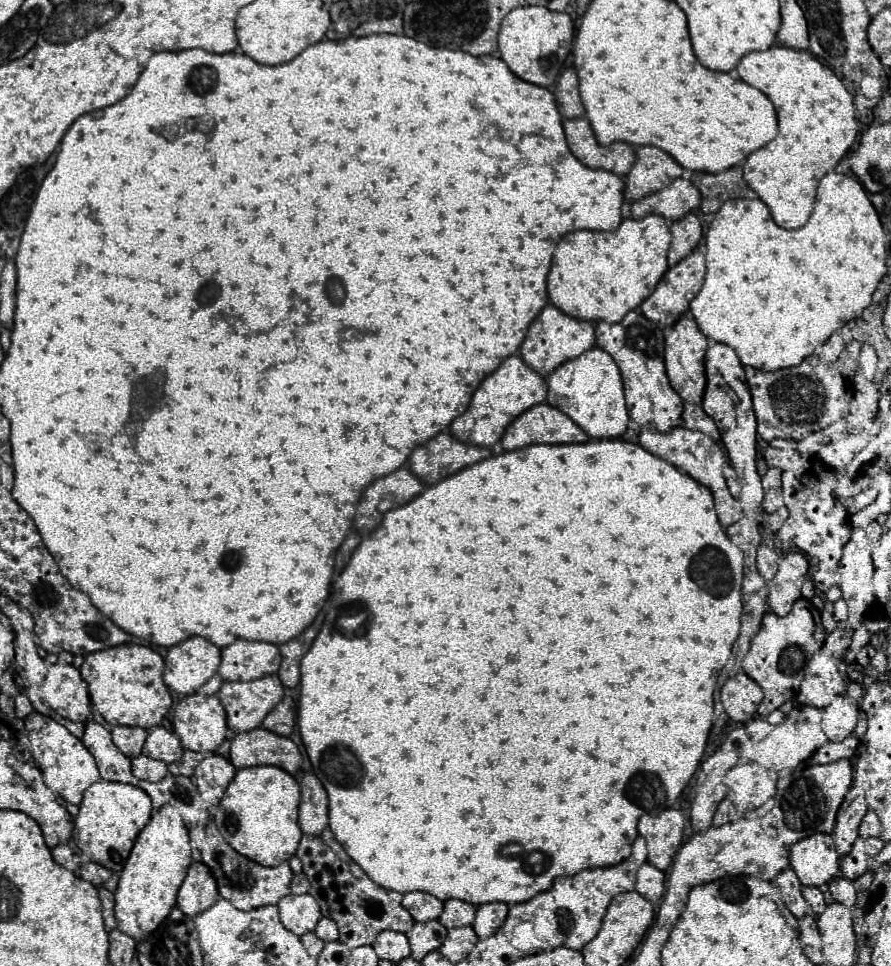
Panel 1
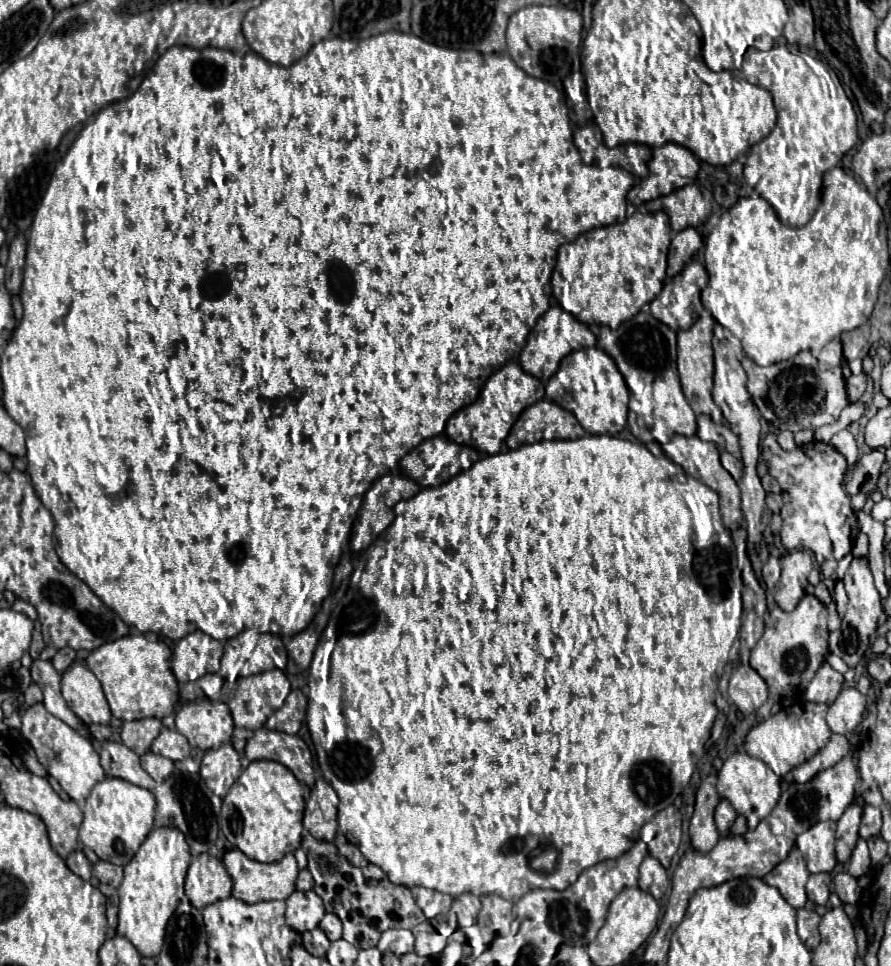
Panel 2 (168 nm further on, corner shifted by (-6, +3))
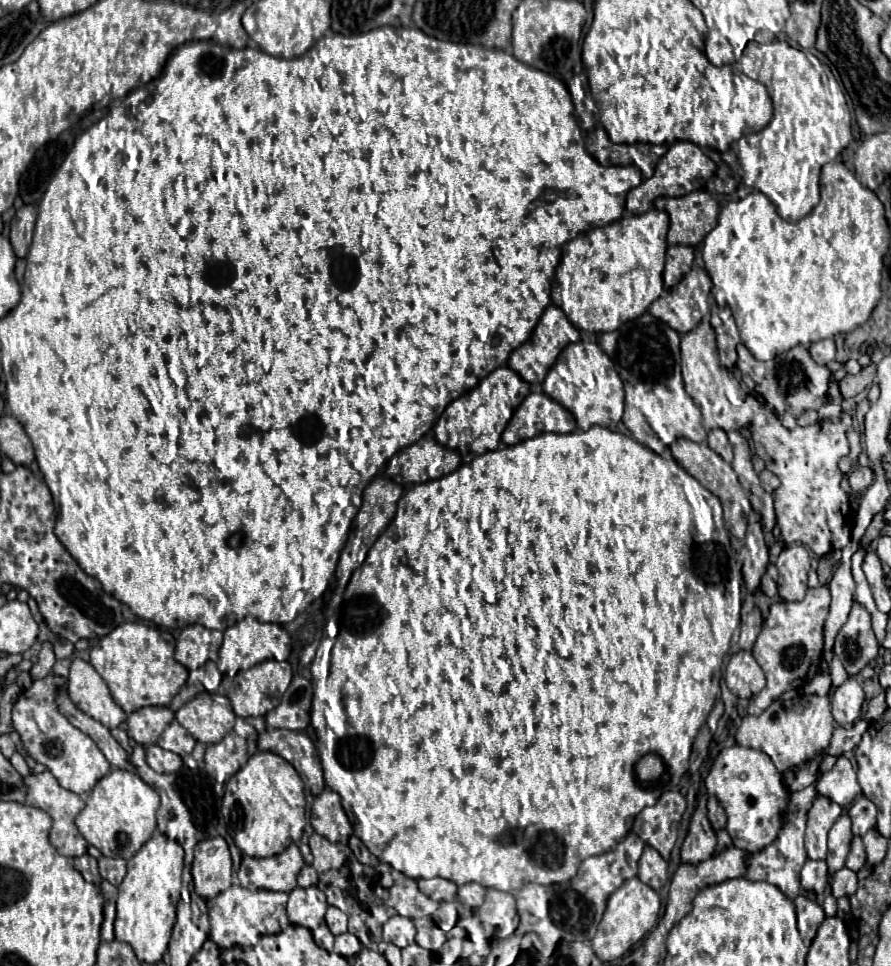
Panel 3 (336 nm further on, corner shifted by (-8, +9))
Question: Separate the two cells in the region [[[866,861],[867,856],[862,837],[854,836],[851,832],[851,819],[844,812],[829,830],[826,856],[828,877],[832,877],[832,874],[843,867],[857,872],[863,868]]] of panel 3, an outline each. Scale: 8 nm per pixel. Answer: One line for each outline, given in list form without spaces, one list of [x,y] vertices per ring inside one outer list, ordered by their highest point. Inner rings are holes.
[[[844,812],[829,830],[828,853],[826,856],[829,878],[845,867],[852,838],[854,838],[854,834],[851,832],[851,819]]]
[[[854,836],[852,838],[849,855],[847,855],[847,861],[845,867],[853,872],[861,870],[866,864],[867,856],[865,851],[865,845],[863,845],[862,837]]]

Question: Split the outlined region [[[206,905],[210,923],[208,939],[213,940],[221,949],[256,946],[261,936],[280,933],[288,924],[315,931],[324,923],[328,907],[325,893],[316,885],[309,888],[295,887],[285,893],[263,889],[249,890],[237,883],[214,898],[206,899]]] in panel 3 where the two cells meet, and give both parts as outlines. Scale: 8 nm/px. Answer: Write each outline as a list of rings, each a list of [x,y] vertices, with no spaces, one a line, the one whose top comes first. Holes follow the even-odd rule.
[[[234,883],[214,898],[206,899],[210,931],[208,939],[221,949],[256,946],[259,938],[281,932],[288,925],[286,903],[289,894],[272,890],[249,890]]]
[[[318,886],[295,887],[288,894],[286,913],[289,924],[315,931],[321,923],[324,923],[328,903],[325,893]]]

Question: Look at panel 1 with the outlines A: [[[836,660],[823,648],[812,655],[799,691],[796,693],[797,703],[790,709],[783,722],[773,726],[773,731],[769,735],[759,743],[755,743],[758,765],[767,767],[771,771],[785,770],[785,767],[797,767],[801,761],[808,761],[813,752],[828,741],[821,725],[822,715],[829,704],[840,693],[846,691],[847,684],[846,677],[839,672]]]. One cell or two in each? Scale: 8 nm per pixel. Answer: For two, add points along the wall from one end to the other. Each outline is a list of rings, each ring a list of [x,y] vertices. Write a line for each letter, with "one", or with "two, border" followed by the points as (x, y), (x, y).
A: two, border (797, 703), (817, 706), (823, 710)

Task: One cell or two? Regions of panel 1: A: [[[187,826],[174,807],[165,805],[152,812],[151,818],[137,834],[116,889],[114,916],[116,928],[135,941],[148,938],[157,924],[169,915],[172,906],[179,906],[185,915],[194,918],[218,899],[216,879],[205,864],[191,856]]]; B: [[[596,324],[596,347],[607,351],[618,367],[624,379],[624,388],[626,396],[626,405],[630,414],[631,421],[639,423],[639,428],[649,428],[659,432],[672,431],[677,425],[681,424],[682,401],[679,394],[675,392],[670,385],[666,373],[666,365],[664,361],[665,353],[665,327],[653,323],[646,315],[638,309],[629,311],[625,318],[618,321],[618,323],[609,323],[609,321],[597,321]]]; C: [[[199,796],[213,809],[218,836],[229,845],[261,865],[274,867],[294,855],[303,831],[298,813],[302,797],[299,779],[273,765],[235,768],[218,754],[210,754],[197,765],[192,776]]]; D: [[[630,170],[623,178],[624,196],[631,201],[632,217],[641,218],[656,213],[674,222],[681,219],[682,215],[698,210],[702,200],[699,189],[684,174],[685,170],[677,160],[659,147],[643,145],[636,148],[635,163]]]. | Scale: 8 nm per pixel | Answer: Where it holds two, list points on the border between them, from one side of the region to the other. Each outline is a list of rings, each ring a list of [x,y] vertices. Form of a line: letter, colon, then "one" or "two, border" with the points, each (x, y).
A: two, border (193, 857), (178, 889), (175, 904)
B: one
C: two, border (236, 768), (231, 780), (224, 788), (222, 797), (213, 807)
D: two, border (684, 174), (676, 177), (660, 189), (643, 194), (631, 201)

